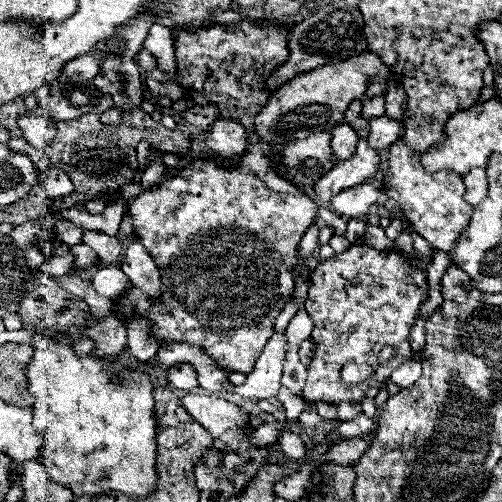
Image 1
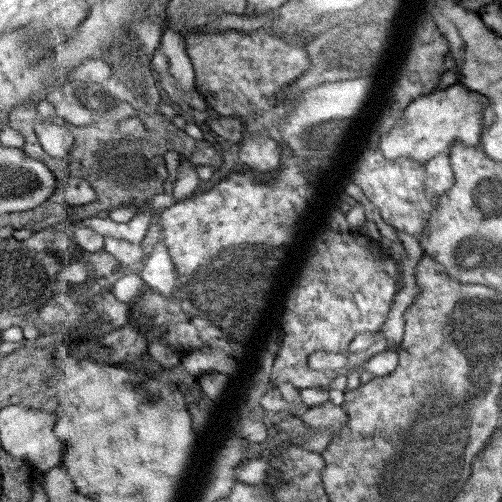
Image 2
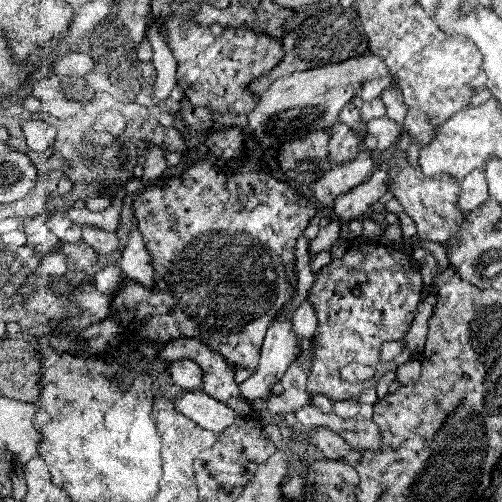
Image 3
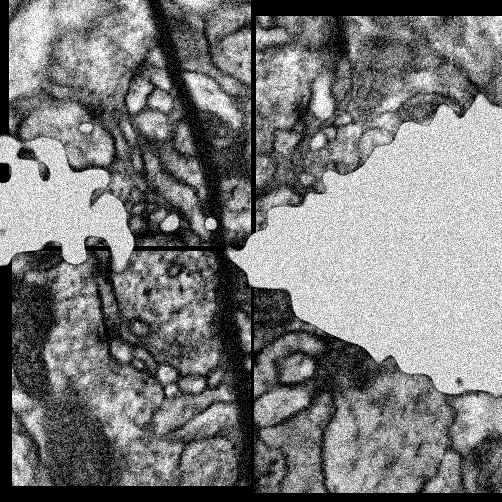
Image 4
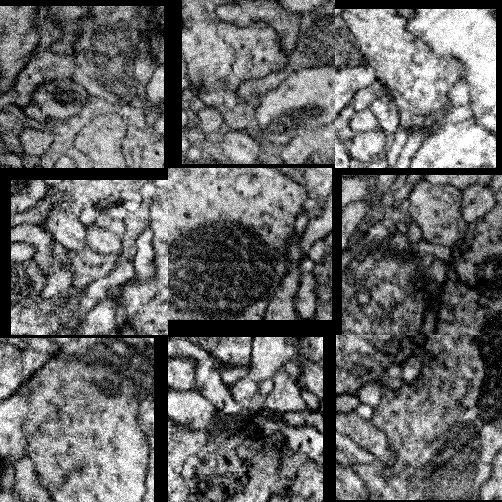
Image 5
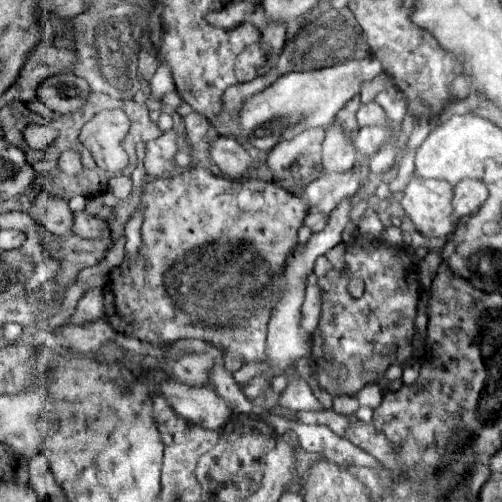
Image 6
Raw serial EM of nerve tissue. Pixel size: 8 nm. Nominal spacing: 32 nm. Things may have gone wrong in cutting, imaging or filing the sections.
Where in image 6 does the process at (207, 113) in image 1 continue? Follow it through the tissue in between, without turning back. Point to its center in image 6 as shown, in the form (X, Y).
(197, 127)

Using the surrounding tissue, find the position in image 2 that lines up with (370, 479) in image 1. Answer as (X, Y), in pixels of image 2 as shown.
(339, 467)

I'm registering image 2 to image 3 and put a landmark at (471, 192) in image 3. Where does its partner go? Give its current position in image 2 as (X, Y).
(435, 178)

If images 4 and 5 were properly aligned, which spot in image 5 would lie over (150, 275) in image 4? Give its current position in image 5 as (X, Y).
(387, 303)

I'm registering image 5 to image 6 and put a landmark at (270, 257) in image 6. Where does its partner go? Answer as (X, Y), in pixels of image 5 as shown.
(267, 242)

